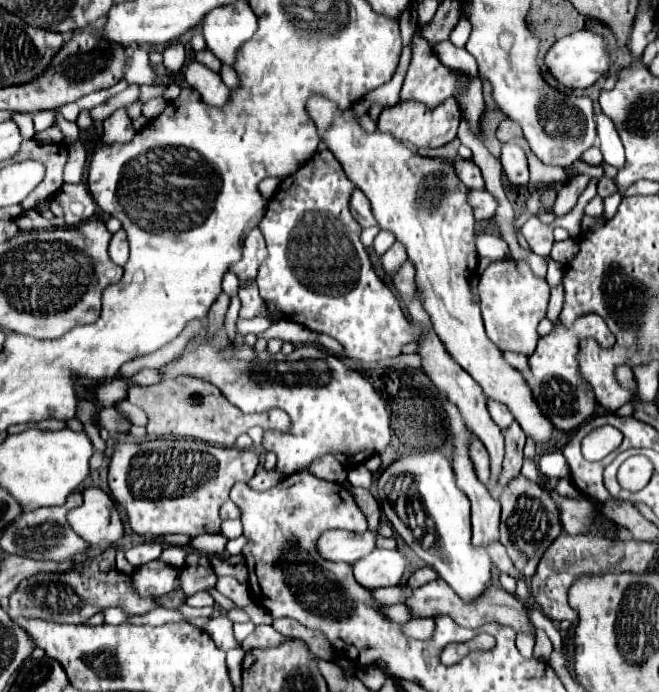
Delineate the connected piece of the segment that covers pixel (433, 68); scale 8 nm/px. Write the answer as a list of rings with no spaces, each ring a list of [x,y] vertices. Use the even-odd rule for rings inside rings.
[[[416,38],[412,62],[400,92],[402,100],[424,102],[434,108],[446,98],[454,96],[456,78],[454,74],[436,58],[436,54],[426,46],[424,38]]]

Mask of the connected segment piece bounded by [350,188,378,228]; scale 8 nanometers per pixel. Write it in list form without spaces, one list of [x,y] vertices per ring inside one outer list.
[[[354,188],[352,196],[350,196],[350,210],[354,212],[358,224],[362,228],[370,228],[370,226],[376,226],[378,222],[372,218],[372,212],[370,212],[370,202],[364,198],[364,192],[360,188]]]

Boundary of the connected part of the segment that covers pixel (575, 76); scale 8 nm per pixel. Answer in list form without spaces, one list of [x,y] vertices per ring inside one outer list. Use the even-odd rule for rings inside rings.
[[[578,30],[560,38],[546,56],[548,72],[570,88],[588,88],[610,70],[610,50],[606,38],[592,30]]]

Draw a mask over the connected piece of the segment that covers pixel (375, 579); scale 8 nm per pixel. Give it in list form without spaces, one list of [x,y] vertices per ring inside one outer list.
[[[374,550],[370,558],[362,558],[362,562],[354,562],[354,576],[362,586],[370,590],[398,586],[402,582],[406,562],[398,550]]]

